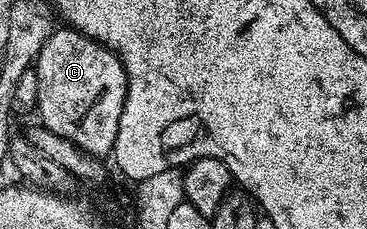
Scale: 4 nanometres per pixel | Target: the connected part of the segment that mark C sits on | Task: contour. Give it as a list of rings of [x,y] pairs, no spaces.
[[[59,26],[51,31],[41,46],[33,63],[37,74],[37,120],[44,128],[53,130],[61,138],[72,140],[81,150],[100,158],[114,153],[115,139],[119,133],[121,114],[127,97],[127,75],[119,57],[95,40],[90,40],[84,32],[75,28]]]

